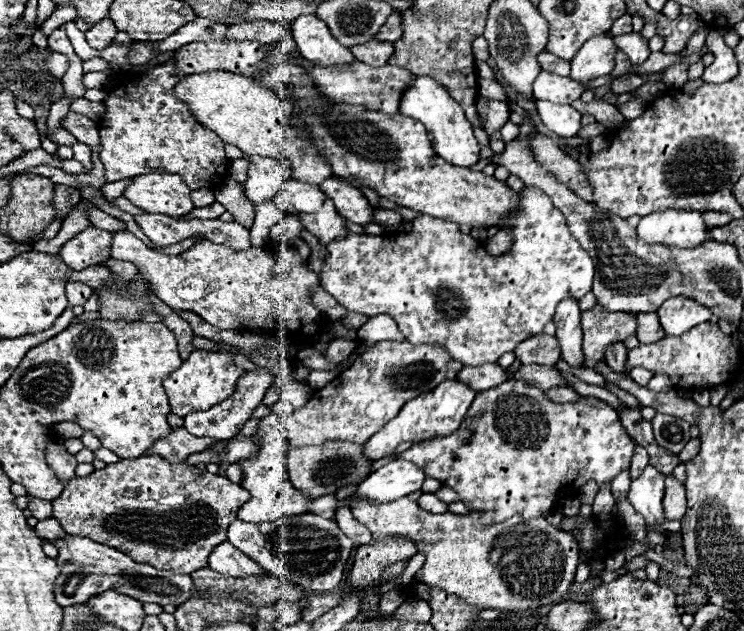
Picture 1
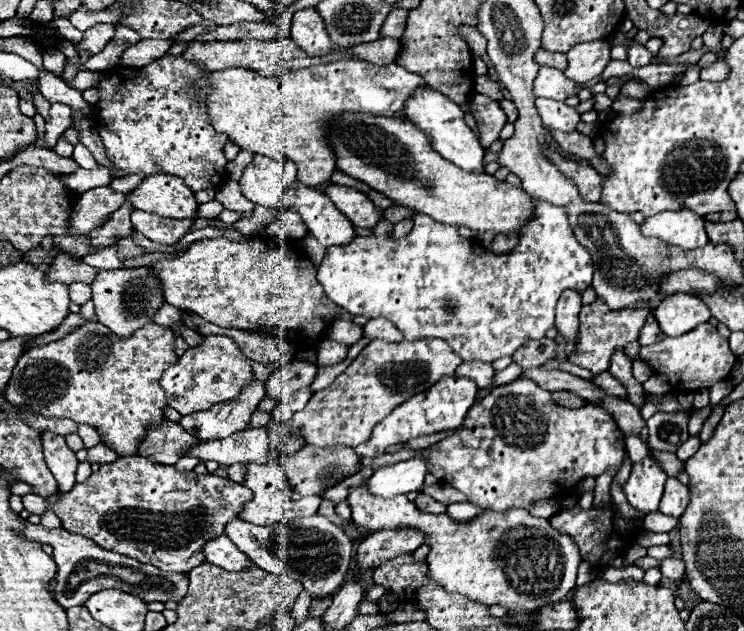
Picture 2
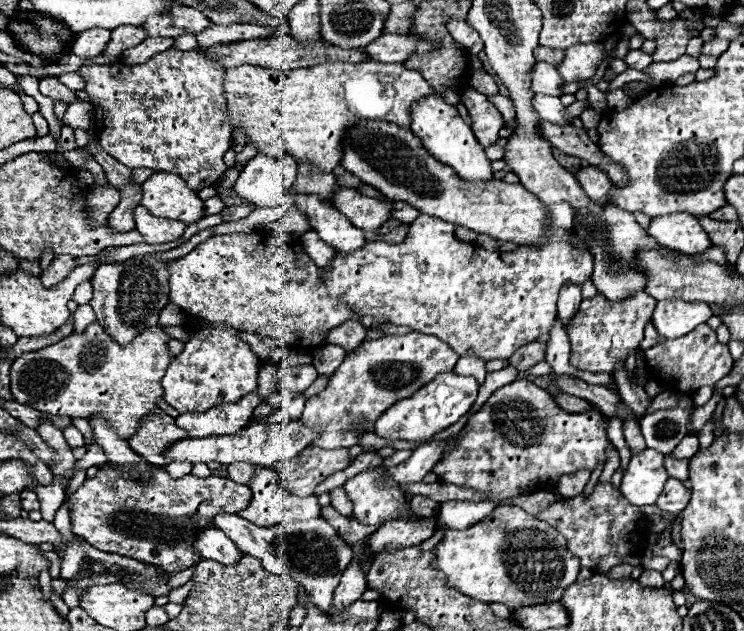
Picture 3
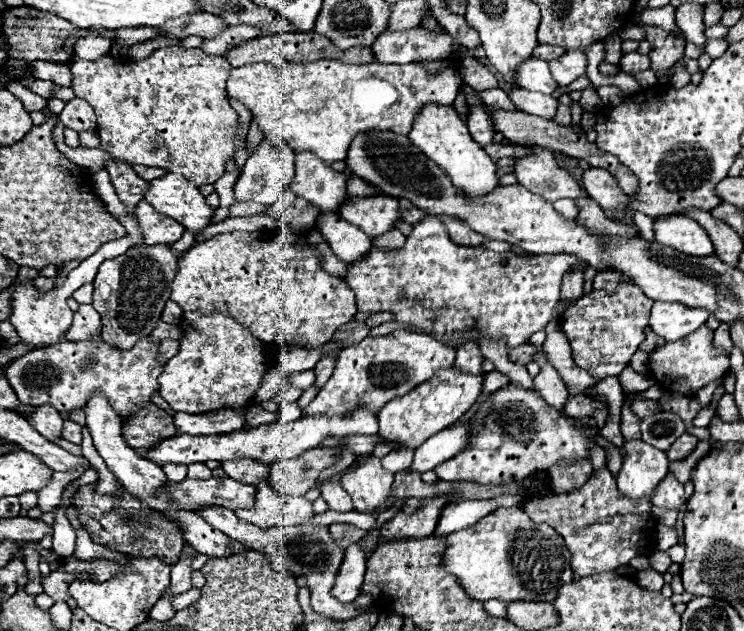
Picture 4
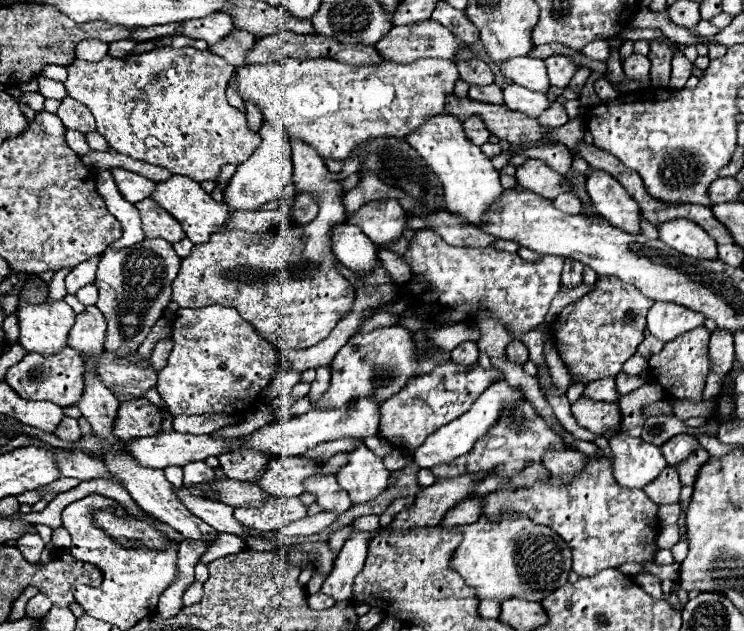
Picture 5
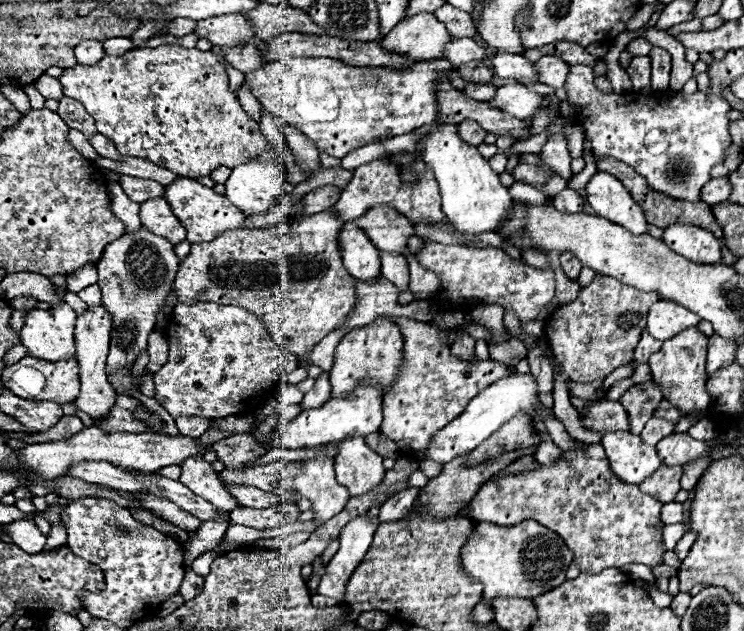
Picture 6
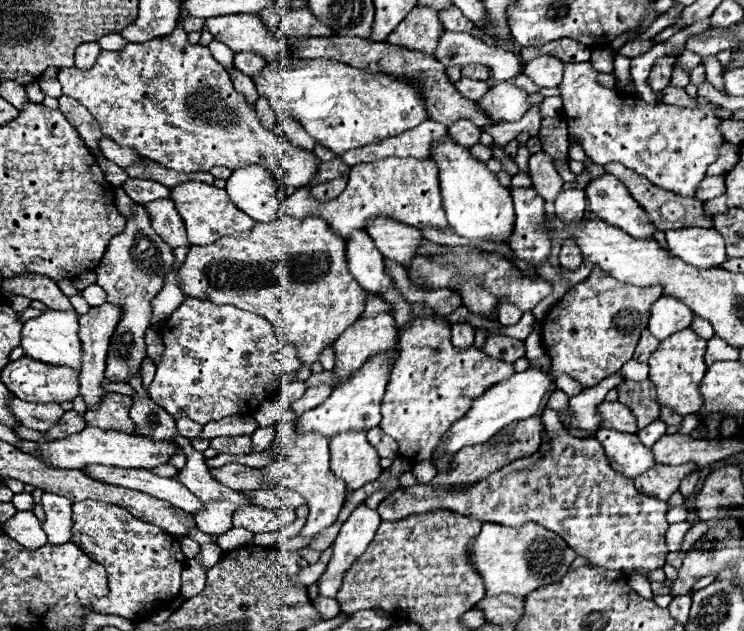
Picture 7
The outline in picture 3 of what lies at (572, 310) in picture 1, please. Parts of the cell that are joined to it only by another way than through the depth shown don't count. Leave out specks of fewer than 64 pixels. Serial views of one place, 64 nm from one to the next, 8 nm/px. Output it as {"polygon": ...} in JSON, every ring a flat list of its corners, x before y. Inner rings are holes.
{"polygon":[[564,284,562,290,560,290,560,298,558,298,558,320,560,320,560,324,562,324,564,328,566,328,568,322,572,320,572,314,576,314,580,302,582,302,580,286]]}

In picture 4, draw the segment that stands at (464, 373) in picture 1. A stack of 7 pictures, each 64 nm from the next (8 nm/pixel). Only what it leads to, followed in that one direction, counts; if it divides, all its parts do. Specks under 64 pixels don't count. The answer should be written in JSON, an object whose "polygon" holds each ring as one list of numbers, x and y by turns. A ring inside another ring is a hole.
{"polygon":[[466,344,460,350,456,350,456,368,464,370,466,374,482,374,482,362,484,356,480,354,480,348,476,344]]}

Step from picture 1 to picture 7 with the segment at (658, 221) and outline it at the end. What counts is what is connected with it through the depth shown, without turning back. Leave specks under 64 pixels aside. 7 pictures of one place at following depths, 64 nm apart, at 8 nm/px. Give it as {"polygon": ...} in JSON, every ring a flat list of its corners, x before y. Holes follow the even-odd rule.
{"polygon":[[710,228,666,230,668,250,696,268,714,268,726,260,724,240]]}

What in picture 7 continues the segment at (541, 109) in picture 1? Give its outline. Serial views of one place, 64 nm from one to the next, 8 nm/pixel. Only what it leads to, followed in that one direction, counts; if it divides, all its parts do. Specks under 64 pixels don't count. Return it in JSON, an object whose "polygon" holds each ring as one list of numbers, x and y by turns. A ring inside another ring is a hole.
{"polygon":[[500,82,480,100,480,108,494,120,516,122,530,110,528,96,530,94,520,86,512,82]]}

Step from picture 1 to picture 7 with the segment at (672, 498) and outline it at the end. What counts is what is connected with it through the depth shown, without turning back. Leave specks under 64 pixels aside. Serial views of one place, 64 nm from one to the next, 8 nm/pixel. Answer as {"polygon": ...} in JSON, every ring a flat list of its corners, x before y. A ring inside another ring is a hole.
{"polygon":[[656,464,652,470,634,478,634,486,642,494,668,502,670,496,678,490,680,480,688,476,694,468,696,464,680,464,680,466,658,466]]}

